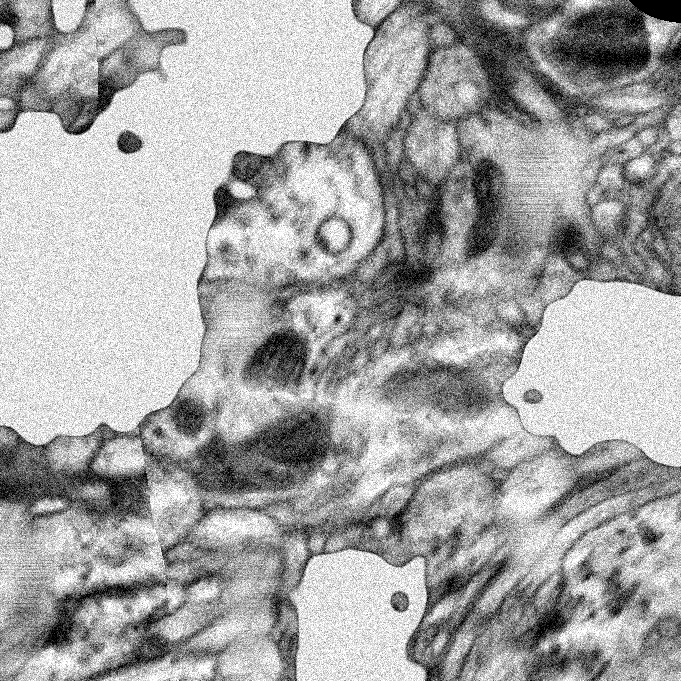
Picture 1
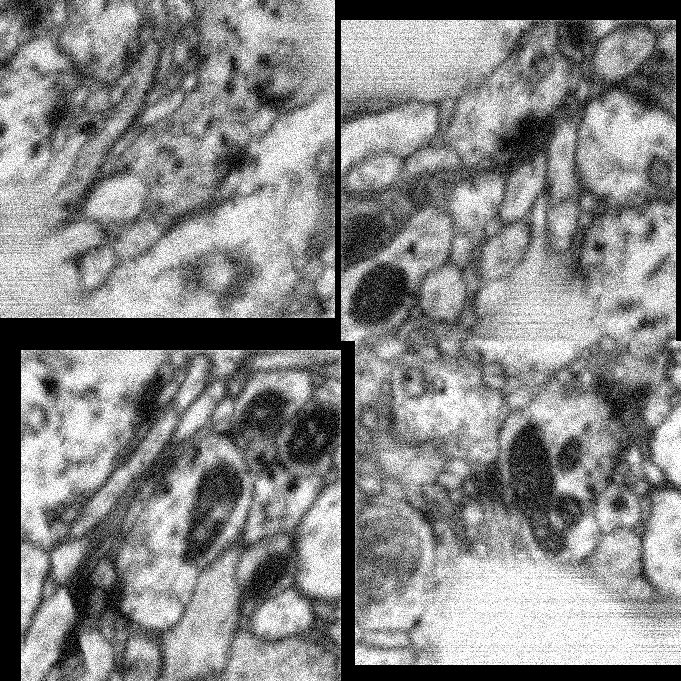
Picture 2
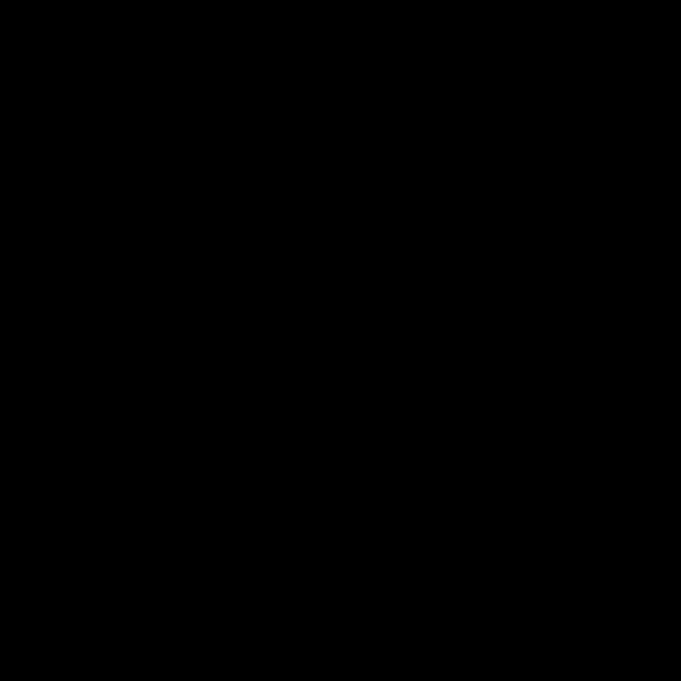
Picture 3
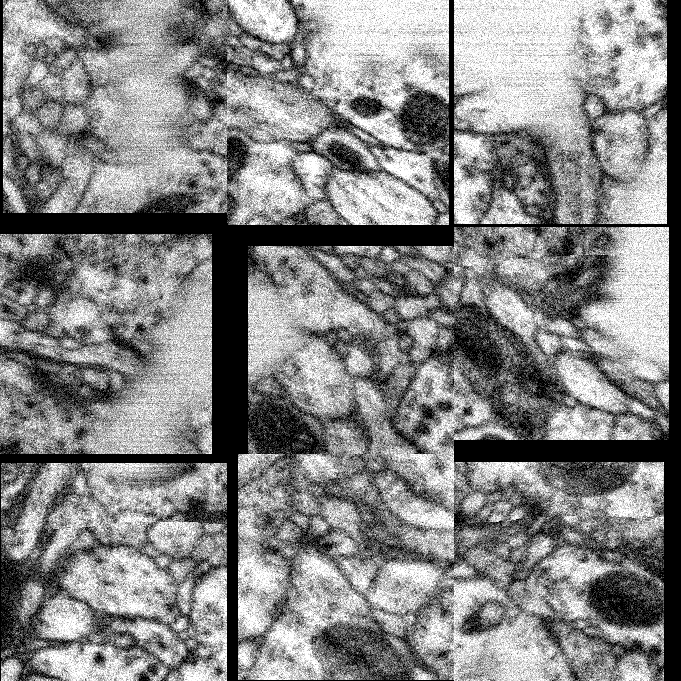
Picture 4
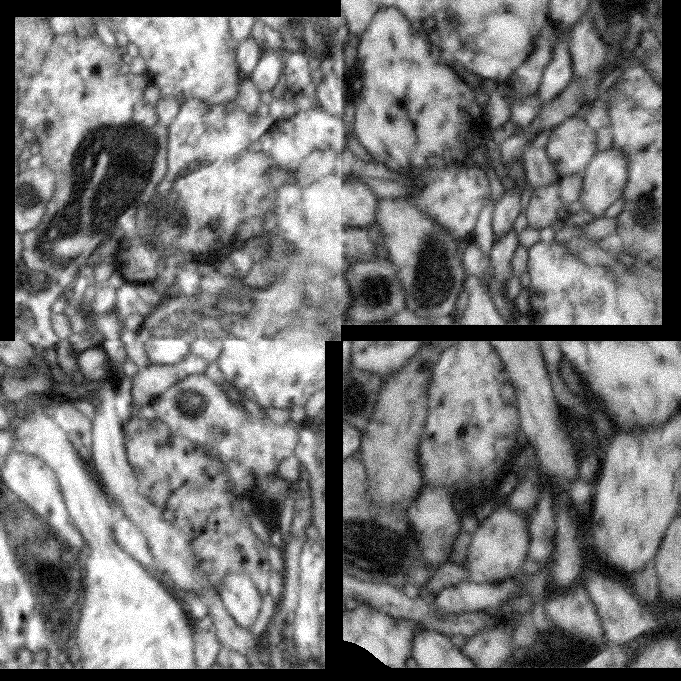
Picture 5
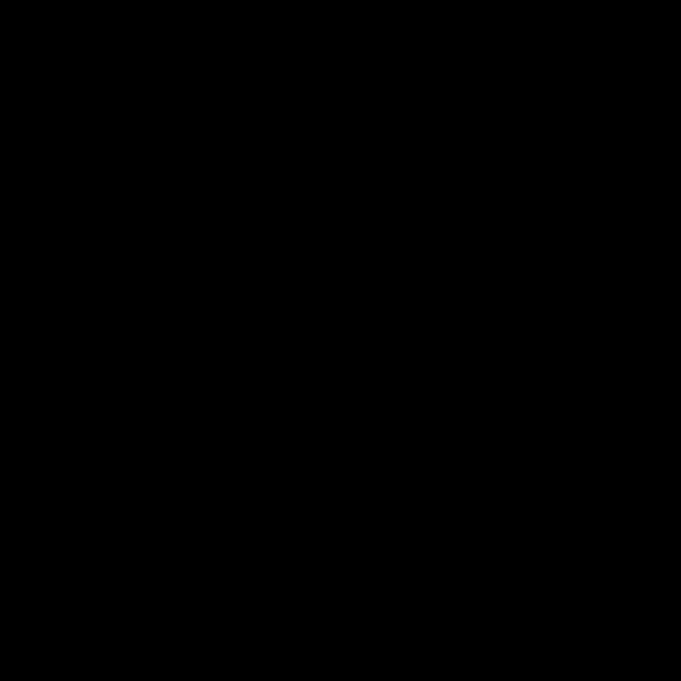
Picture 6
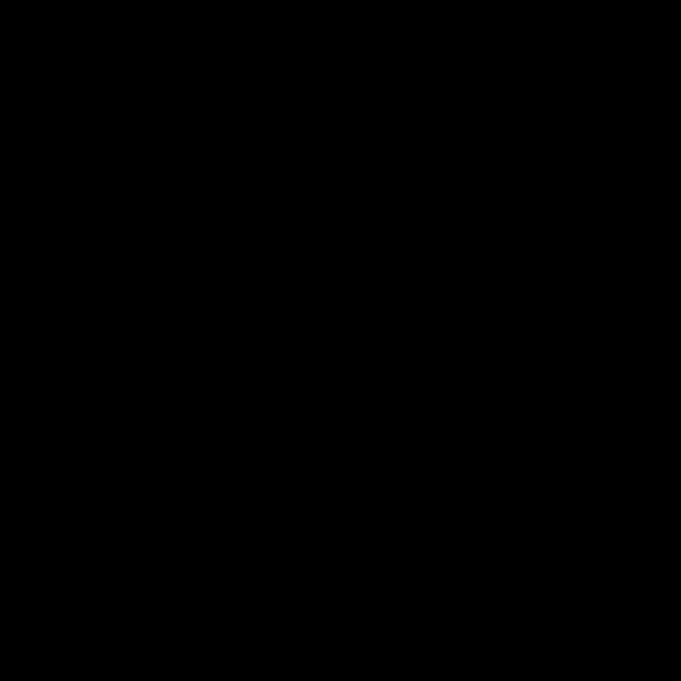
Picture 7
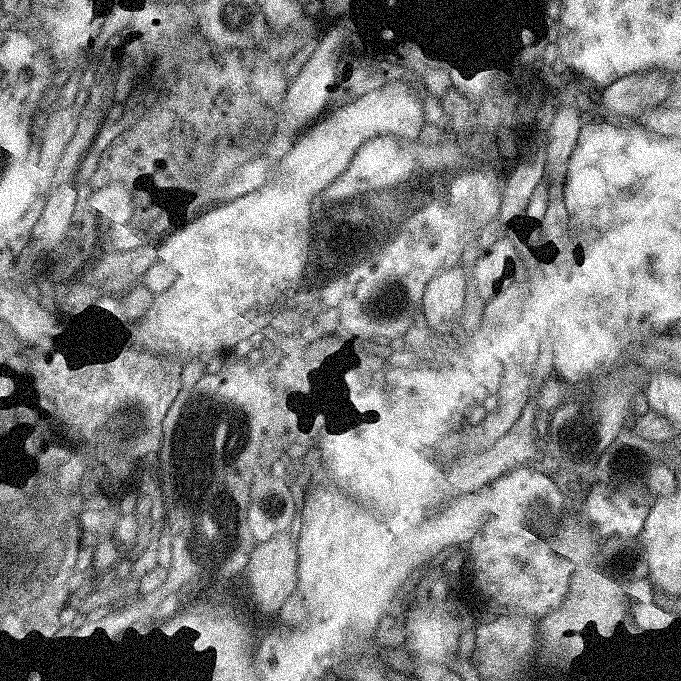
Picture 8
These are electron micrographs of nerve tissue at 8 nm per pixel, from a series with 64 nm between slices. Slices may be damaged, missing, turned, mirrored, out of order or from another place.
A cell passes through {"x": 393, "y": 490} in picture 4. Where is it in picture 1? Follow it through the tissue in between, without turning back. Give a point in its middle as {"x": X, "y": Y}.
{"x": 602, "y": 510}

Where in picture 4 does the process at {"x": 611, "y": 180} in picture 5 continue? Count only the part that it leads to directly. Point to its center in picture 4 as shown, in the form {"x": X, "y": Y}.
{"x": 634, "y": 676}

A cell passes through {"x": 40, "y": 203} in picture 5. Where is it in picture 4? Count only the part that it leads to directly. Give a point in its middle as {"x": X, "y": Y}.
{"x": 178, "y": 535}

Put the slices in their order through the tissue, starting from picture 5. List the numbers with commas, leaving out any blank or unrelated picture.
5, 8, 2, 1, 4

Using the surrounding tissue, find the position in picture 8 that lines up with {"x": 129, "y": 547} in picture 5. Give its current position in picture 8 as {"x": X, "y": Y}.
{"x": 262, "y": 182}

